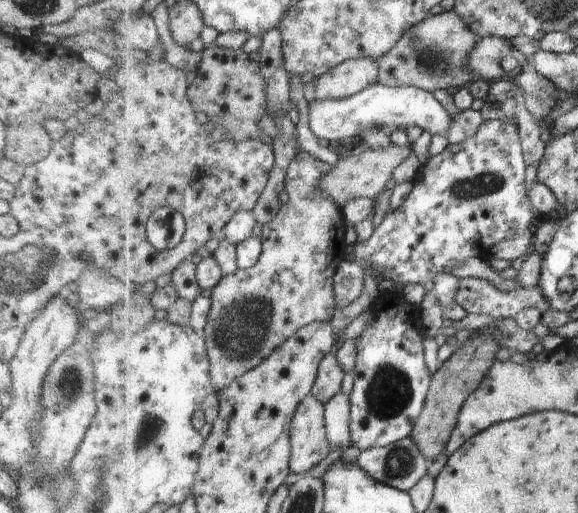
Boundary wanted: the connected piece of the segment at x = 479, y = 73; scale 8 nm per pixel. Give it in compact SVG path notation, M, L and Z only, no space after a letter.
M486 36L472 52L470 68L477 78L500 80L509 75L520 76L531 58L513 47L510 39Z

